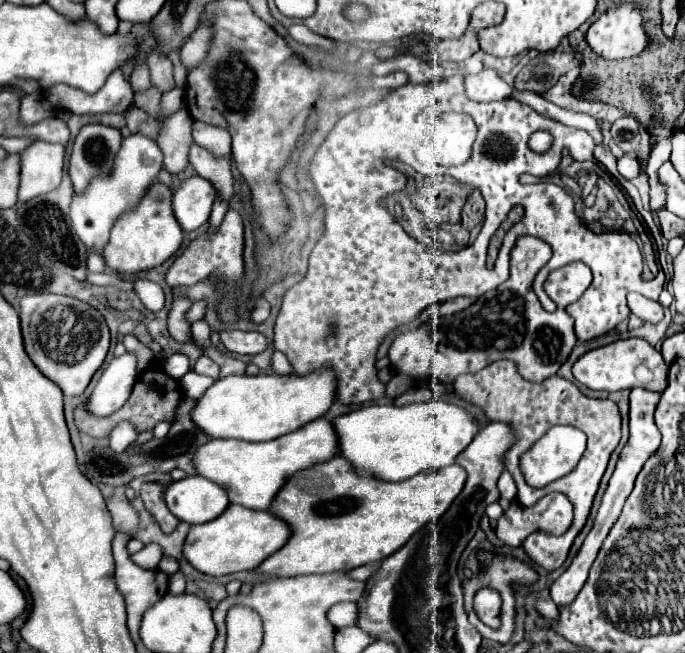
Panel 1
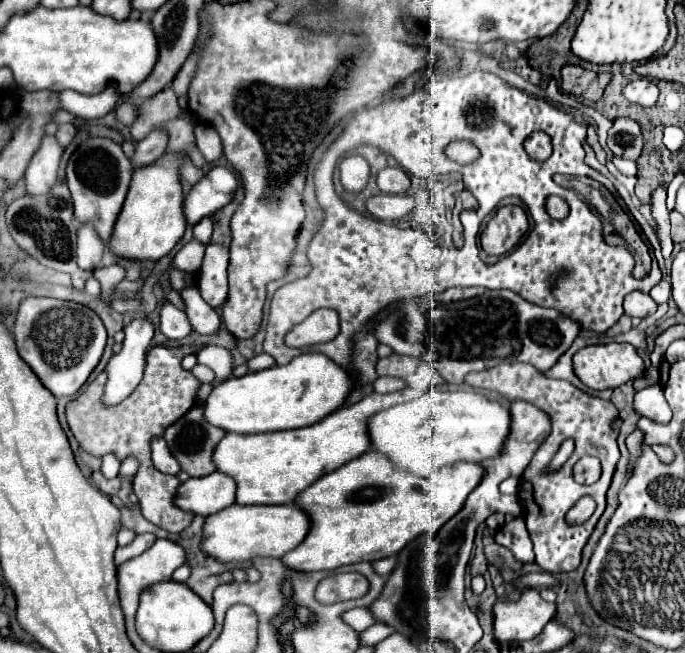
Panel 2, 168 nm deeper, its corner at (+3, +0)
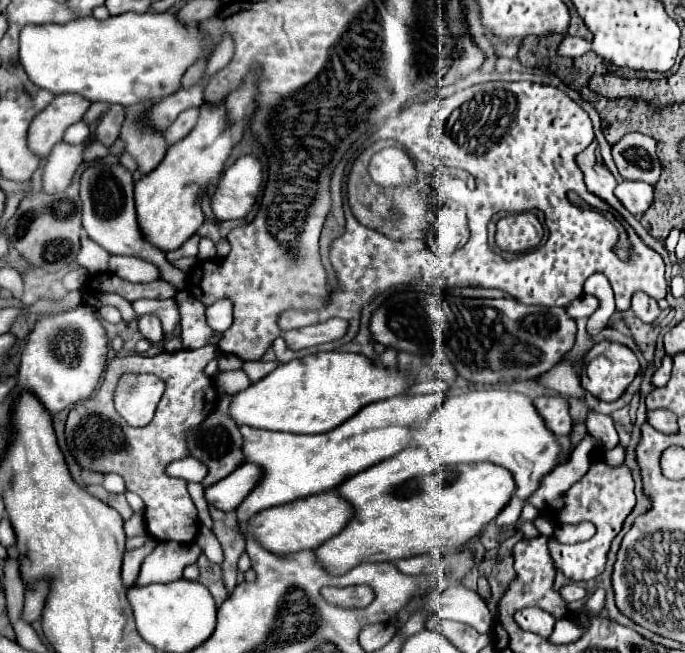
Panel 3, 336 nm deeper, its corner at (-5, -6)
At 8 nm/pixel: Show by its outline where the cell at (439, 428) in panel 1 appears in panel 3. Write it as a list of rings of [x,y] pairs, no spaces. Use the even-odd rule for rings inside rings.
[[[473,390],[457,396],[447,396],[437,412],[425,420],[417,434],[413,436],[411,446],[427,446],[429,454],[439,464],[463,464],[463,462],[493,462],[505,466],[513,472],[517,482],[517,496],[527,502],[529,496],[539,488],[545,474],[549,474],[561,458],[561,446],[557,436],[547,428],[545,420],[537,412],[533,400],[521,392],[511,390]]]

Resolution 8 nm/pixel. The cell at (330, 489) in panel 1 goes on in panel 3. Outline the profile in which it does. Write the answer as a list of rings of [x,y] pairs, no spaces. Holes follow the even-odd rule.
[[[409,446],[393,458],[387,458],[361,474],[355,474],[337,488],[337,492],[353,504],[355,516],[341,534],[321,544],[315,554],[331,574],[343,574],[361,562],[395,562],[417,554],[439,556],[447,550],[459,550],[477,538],[485,526],[509,504],[515,488],[513,474],[503,466],[491,462],[439,466],[429,458],[427,448]]]

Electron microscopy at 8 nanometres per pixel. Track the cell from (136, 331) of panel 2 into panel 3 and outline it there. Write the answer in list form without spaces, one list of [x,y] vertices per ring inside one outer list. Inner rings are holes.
[[[145,314],[139,318],[139,330],[143,334],[143,338],[147,338],[149,342],[157,344],[159,340],[163,340],[163,330],[161,330],[161,322],[155,314]]]

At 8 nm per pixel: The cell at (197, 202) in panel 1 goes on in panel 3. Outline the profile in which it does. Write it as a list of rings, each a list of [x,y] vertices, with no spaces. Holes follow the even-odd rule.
[[[255,154],[239,156],[217,182],[211,208],[223,220],[237,220],[249,214],[263,184],[263,168]]]

